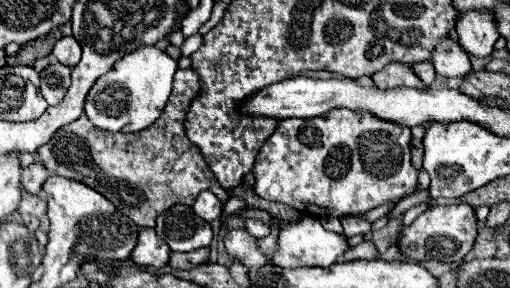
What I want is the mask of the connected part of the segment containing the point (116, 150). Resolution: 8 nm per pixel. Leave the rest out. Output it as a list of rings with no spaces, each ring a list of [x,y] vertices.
[[[191,68],[177,70],[167,106],[149,128],[137,134],[113,134],[95,128],[83,114],[75,122],[61,126],[47,144],[37,148],[37,156],[49,174],[83,182],[101,192],[141,228],[155,228],[155,218],[175,204],[191,206],[203,190],[211,190],[225,204],[229,194],[217,184],[217,178],[183,128],[185,112],[199,86],[201,82]]]

